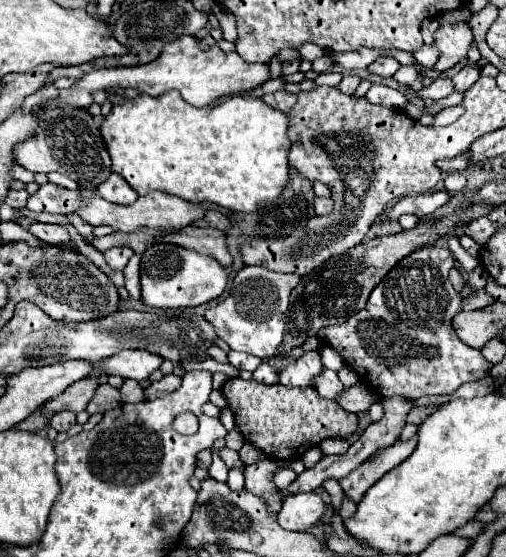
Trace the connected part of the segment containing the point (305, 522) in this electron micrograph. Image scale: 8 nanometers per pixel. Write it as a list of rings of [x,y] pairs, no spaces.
[[[296,493],[286,497],[278,513],[278,523],[288,531],[306,531],[322,521],[326,513],[326,503],[318,493]]]

